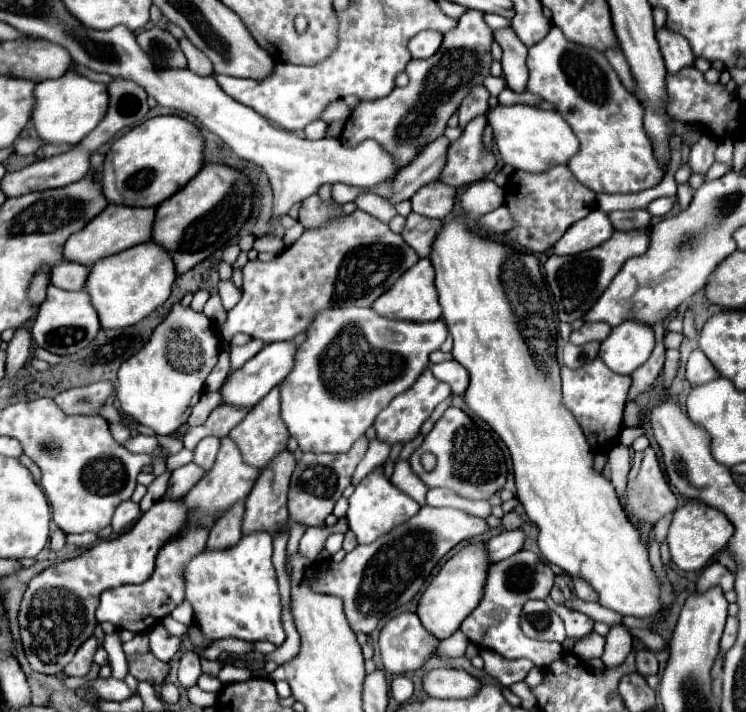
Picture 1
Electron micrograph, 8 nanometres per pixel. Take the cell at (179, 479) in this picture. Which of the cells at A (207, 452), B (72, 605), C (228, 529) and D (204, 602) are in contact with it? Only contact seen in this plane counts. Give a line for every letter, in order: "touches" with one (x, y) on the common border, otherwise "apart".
A: touches (199, 466)
B: touches (172, 499)
C: apart
D: apart

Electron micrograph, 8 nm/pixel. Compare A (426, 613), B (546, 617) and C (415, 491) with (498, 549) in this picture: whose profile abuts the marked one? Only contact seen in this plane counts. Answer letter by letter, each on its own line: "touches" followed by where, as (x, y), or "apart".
A: touches (486, 554)
B: apart
C: apart

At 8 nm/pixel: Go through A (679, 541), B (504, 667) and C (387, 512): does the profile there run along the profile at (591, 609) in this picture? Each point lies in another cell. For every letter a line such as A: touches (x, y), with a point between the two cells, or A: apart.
A: apart
B: apart
C: apart

